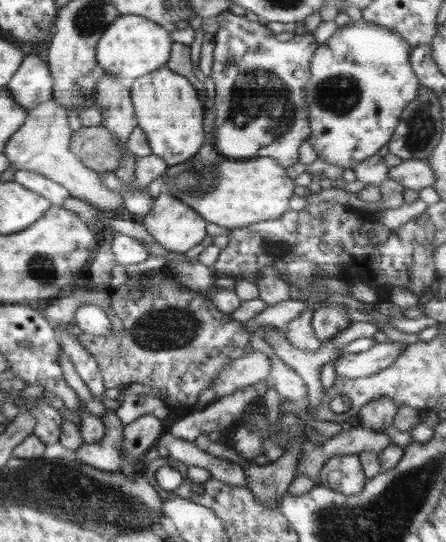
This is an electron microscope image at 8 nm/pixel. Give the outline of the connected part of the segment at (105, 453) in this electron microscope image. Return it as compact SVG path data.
M108 409L104 415L99 415L99 419L105 425L105 437L95 445L85 445L75 450L74 457L100 469L101 471L115 472L121 469L123 461L123 424L115 410Z

